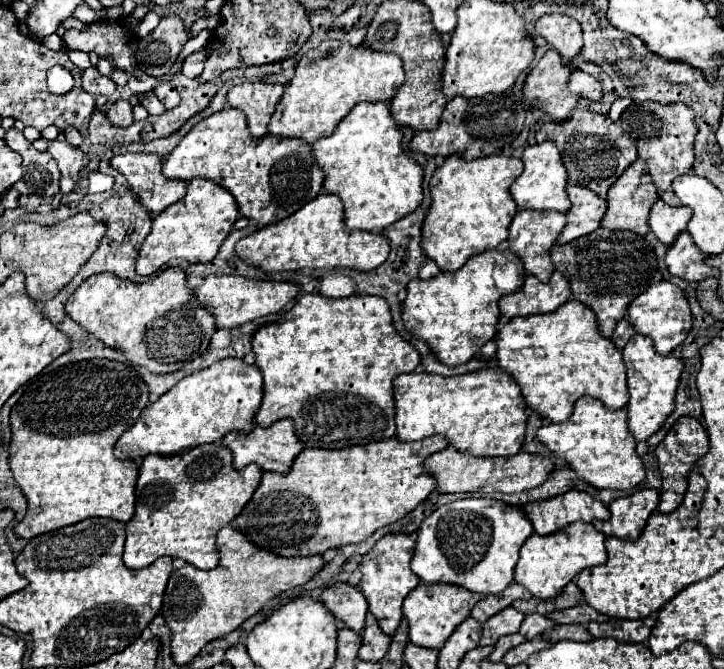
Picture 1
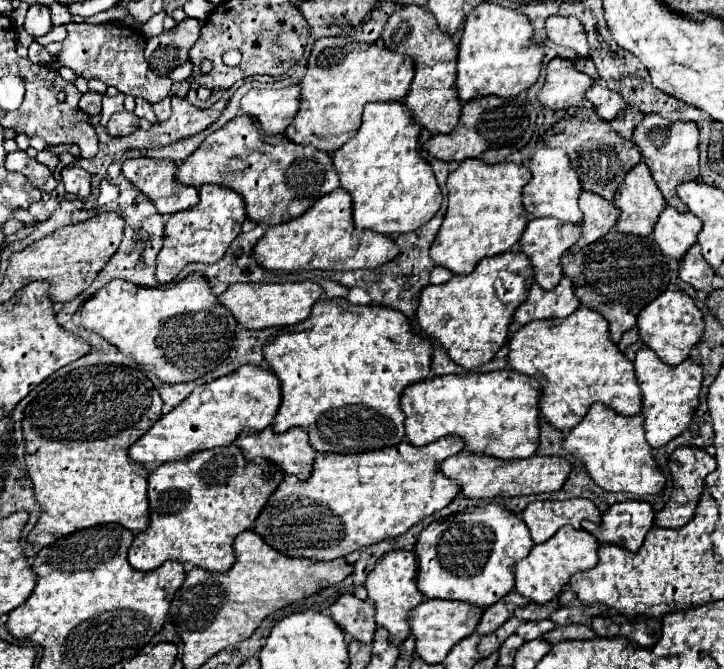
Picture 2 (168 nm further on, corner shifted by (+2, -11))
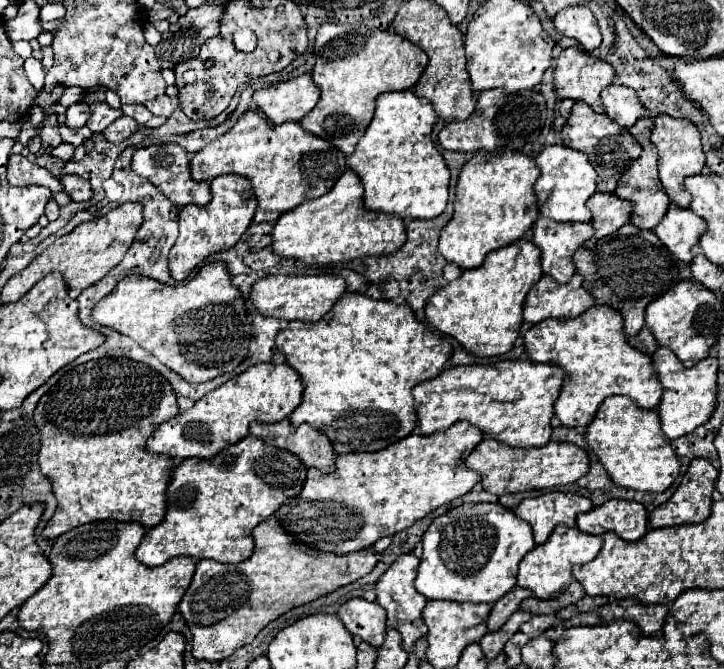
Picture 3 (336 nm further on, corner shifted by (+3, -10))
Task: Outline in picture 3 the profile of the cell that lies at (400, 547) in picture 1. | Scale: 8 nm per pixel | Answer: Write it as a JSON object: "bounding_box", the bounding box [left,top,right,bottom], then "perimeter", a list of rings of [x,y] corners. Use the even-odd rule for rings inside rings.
{"bounding_box":[376,553,428,651],"perimeter":[[[406,553],[406,555],[400,555],[392,565],[390,569],[380,577],[380,581],[376,583],[376,593],[378,593],[378,603],[386,609],[388,613],[388,627],[396,629],[402,633],[402,647],[406,651],[414,649],[416,641],[422,639],[428,629],[424,627],[424,621],[422,621],[422,609],[426,605],[426,599],[414,589],[414,579],[416,579],[416,569],[420,565],[420,559],[412,553]]]}

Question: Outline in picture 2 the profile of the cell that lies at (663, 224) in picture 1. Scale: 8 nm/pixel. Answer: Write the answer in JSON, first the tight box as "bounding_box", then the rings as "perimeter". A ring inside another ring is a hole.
{"bounding_box":[653,206,701,260],"perimeter":[[[667,206],[655,224],[653,238],[665,256],[679,260],[687,252],[689,246],[695,244],[697,234],[701,230],[701,220],[691,212],[679,214],[675,208]]]}

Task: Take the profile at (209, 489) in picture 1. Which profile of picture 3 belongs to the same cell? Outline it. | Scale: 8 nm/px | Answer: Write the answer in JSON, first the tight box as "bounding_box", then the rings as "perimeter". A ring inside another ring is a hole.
{"bounding_box":[136,435,306,567],"perimeter":[[[248,435],[246,439],[226,447],[212,459],[186,459],[172,471],[172,481],[168,485],[168,511],[160,525],[146,531],[142,537],[136,559],[148,567],[162,565],[172,557],[188,555],[192,559],[214,559],[218,563],[238,563],[246,561],[252,555],[254,541],[252,529],[274,515],[286,499],[292,499],[302,491],[302,483],[306,481],[304,463],[290,451],[280,449],[276,445],[264,443],[256,435]]]}

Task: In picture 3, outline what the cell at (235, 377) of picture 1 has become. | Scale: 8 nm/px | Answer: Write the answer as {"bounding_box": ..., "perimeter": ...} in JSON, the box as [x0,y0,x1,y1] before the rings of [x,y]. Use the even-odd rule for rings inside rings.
{"bounding_box":[146,363,302,459],"perimeter":[[[258,363],[248,371],[232,377],[222,387],[204,395],[192,409],[178,413],[174,419],[164,421],[148,439],[146,449],[150,453],[164,453],[174,459],[188,457],[214,457],[228,445],[238,443],[248,435],[248,427],[252,421],[274,423],[286,419],[302,401],[302,379],[298,371],[290,365],[276,363]]]}

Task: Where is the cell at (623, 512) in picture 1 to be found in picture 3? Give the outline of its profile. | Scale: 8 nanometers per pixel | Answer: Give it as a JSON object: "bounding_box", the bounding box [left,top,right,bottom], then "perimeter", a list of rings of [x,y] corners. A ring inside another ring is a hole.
{"bounding_box":[578,499,648,541],"perimeter":[[[610,499],[588,513],[578,515],[578,529],[590,535],[614,531],[624,541],[636,541],[648,531],[648,515],[644,505],[626,499]]]}

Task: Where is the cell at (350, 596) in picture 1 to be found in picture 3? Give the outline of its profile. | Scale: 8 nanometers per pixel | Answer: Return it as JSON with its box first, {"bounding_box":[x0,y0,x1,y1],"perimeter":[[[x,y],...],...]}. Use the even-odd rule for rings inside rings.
{"bounding_box":[338,597,386,649],"perimeter":[[[360,597],[350,599],[340,605],[338,617],[354,637],[376,649],[382,647],[386,635],[386,611],[376,601],[370,603]]]}

